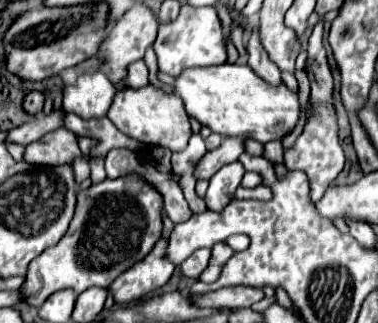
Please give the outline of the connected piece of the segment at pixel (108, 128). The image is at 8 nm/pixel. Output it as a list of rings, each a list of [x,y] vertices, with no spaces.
[[[65,113],[63,117],[65,127],[69,131],[73,131],[75,135],[85,135],[85,137],[95,137],[99,141],[99,145],[91,151],[89,157],[105,157],[109,149],[113,147],[125,147],[125,149],[133,149],[133,151],[145,151],[147,145],[129,139],[127,135],[123,135],[107,117],[101,119],[79,119],[77,115]]]

